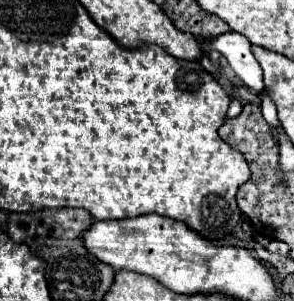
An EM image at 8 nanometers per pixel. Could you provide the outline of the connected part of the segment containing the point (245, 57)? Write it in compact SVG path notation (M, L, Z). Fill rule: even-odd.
M229 31L217 39L213 39L211 47L221 53L223 57L227 57L231 69L237 73L237 77L253 91L257 91L259 95L265 97L265 89L263 89L263 77L261 77L261 67L255 61L253 53L251 53L251 43L241 37L235 31Z

